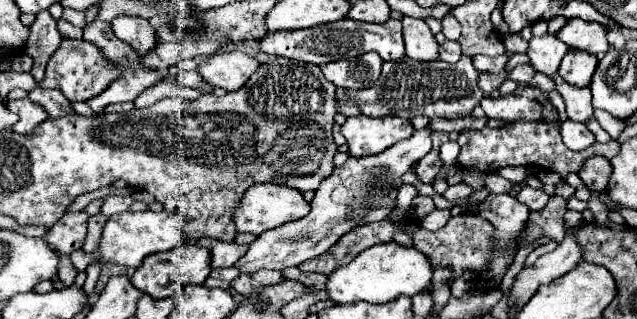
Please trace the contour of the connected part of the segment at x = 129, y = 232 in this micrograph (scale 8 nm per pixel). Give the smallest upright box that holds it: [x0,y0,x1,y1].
[69,212,185,270]

